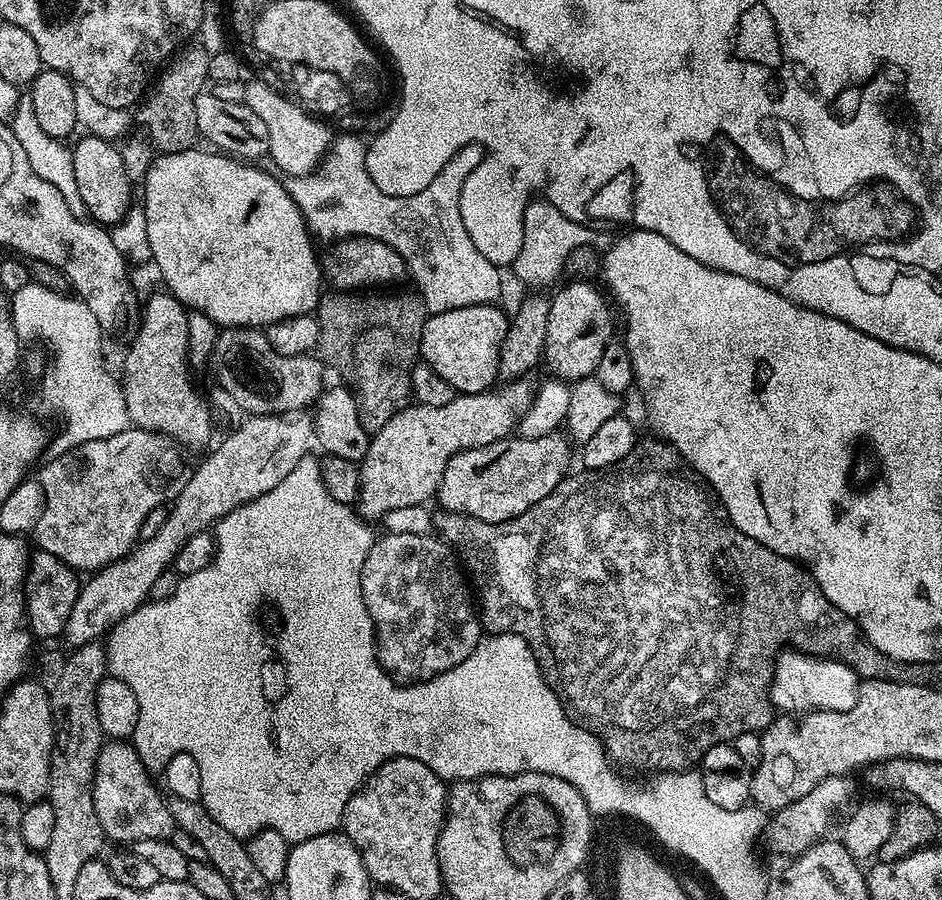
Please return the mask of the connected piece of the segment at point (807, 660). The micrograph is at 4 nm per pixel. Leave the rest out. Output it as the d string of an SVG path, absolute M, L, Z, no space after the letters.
M781 651L772 675L772 702L781 713L845 712L856 705L858 674L847 664L809 656L807 652Z

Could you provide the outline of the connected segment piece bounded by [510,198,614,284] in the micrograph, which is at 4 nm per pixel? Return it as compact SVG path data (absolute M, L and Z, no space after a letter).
M533 199L526 206L522 250L515 262L511 264L511 271L516 271L517 278L524 284L552 284L559 278L564 263L579 248L593 248L597 254L607 252L614 243L614 236L608 232L611 231L579 224L566 218L566 214L562 214L562 210L558 210L558 206L554 206L549 200Z

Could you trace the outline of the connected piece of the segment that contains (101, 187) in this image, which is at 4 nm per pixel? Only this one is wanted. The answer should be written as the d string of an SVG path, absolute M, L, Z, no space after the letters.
M89 135L83 139L72 148L74 182L78 182L78 194L84 203L83 211L101 226L113 226L132 208L134 180L126 174L123 154L113 141Z

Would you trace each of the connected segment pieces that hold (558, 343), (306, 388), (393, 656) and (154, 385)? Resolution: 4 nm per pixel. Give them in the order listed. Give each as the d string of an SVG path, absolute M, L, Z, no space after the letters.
M576 280L573 284L568 284L557 296L551 297L550 318L546 322L546 342L544 343L543 363L548 364L548 368L553 377L565 382L575 382L584 380L588 376L595 376L598 361L602 358L602 350L606 350L609 340L613 339L612 332L612 312L608 309L610 300L599 287L587 284L584 280Z
M226 328L216 337L214 365L224 392L253 416L288 415L311 409L326 387L323 359L315 355L283 356L270 346L267 331L258 328Z
M387 533L382 536L373 543L362 566L362 598L376 627L376 656L380 665L397 682L429 680L454 670L480 645L482 625L469 581L453 549L432 534Z
M159 291L145 302L140 329L124 356L122 383L126 410L137 428L160 433L184 450L204 448L212 440L212 414L192 385L193 369L188 359L190 334L186 330L189 309L171 292Z

